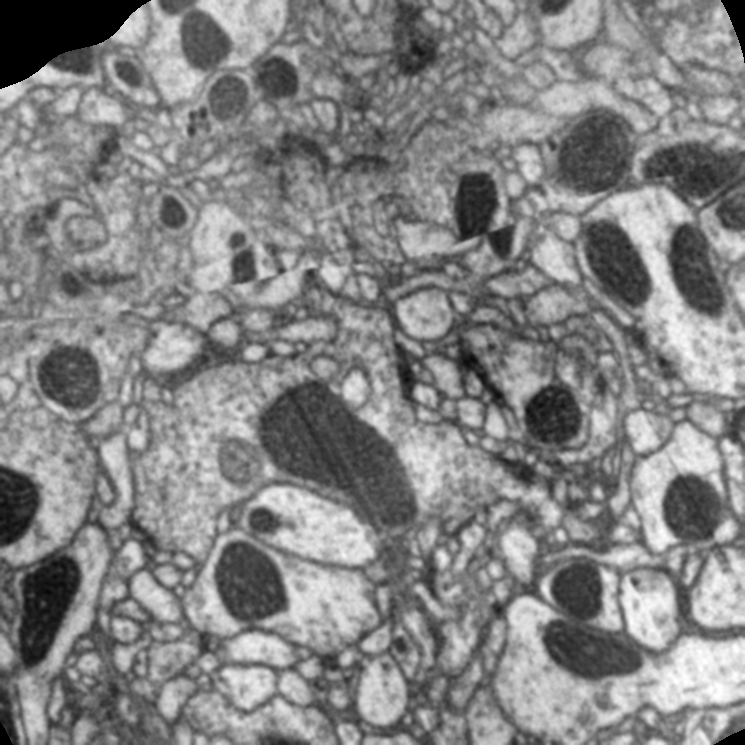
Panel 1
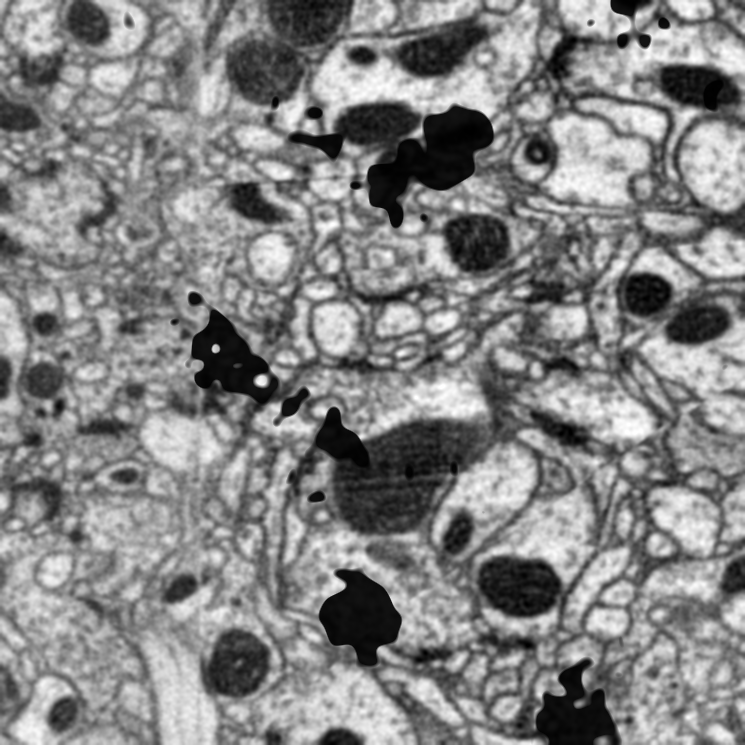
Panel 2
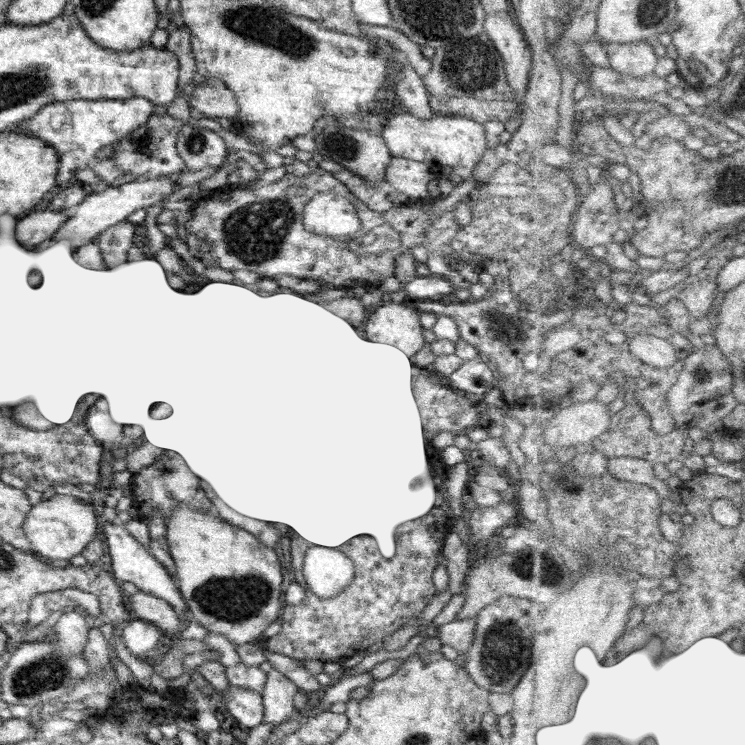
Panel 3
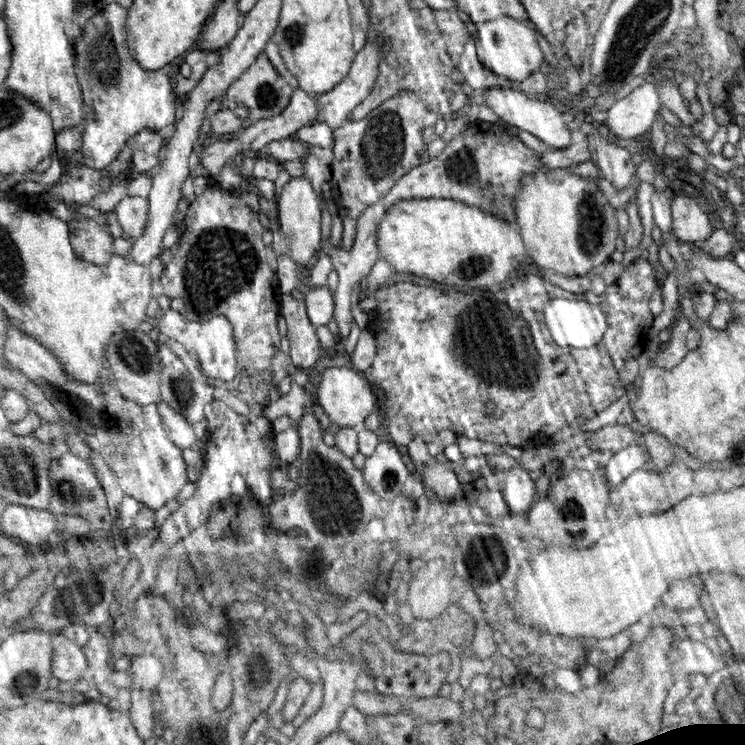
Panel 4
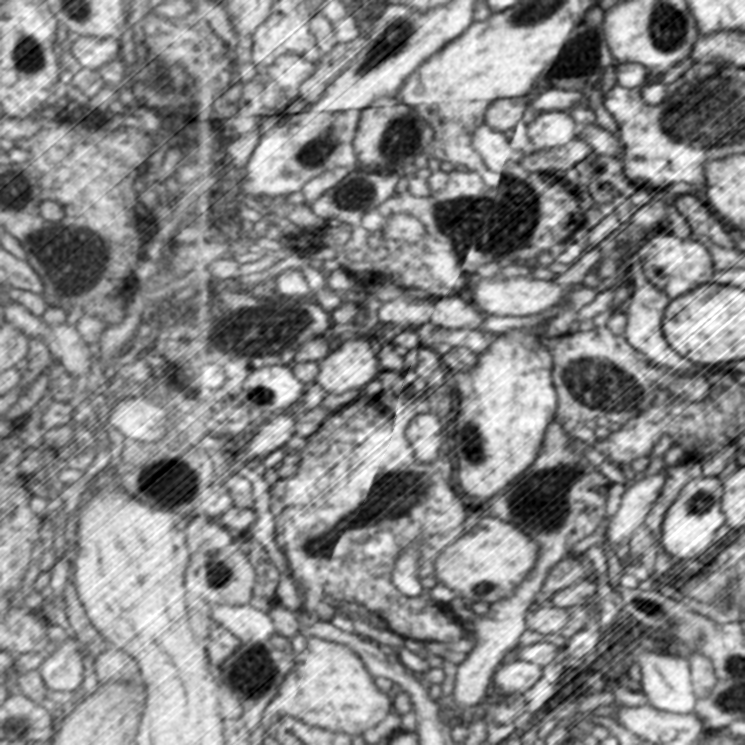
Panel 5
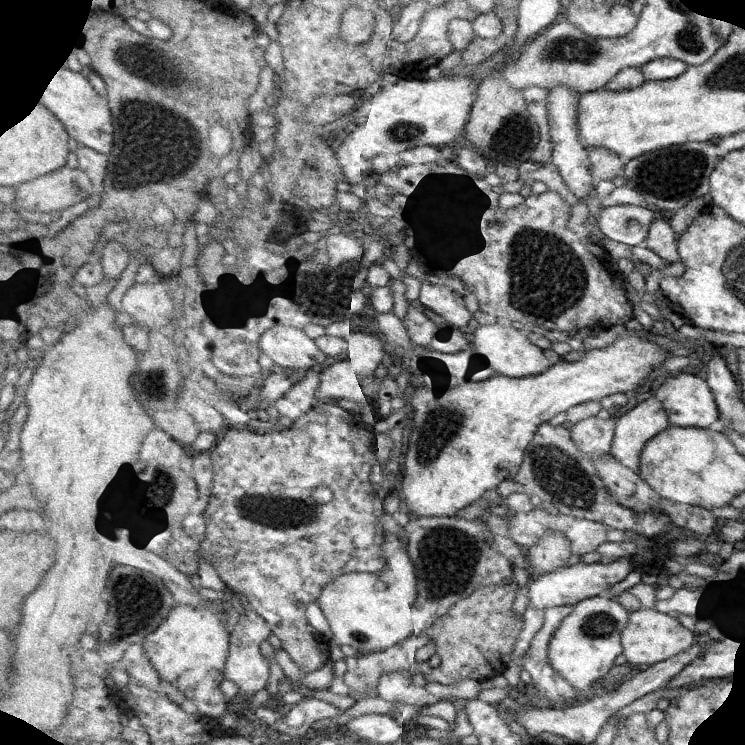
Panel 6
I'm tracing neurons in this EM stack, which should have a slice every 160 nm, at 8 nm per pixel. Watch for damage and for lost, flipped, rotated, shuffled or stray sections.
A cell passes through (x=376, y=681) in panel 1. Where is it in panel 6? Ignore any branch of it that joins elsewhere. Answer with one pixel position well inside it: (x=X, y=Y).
(x=585, y=648)

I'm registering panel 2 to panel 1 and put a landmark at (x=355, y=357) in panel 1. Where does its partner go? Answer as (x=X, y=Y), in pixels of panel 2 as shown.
(x=341, y=401)

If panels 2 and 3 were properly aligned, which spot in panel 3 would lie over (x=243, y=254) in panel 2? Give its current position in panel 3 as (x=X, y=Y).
(x=493, y=248)

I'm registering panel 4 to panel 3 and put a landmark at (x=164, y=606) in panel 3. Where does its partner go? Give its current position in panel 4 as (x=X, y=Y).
(x=591, y=150)

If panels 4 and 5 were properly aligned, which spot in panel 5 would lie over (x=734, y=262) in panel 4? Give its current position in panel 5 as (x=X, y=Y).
(x=463, y=728)

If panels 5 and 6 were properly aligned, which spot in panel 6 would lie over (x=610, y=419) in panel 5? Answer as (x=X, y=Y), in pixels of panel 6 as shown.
(x=557, y=511)

